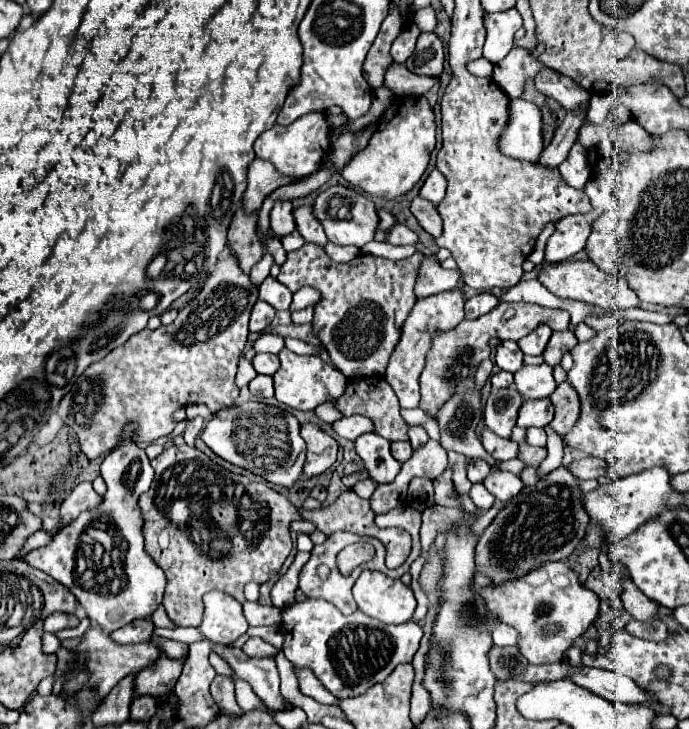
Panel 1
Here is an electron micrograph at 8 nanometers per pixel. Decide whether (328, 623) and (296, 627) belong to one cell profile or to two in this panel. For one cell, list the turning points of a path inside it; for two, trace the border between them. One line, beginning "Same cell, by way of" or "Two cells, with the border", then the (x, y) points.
Same cell, by way of (312, 626)

